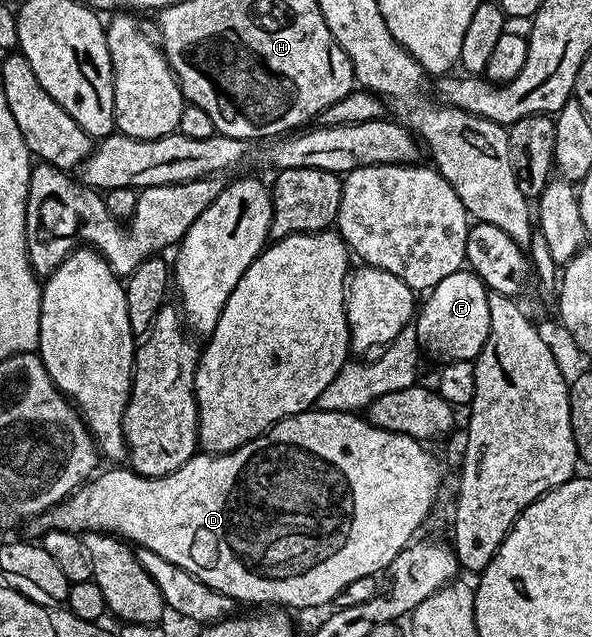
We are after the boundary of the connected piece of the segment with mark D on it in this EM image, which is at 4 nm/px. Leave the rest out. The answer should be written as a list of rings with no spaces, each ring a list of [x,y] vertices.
[[[312,409],[274,423],[264,435],[258,435],[235,451],[225,451],[222,455],[196,453],[189,461],[185,461],[185,465],[161,477],[138,475],[123,465],[112,466],[115,467],[112,471],[100,470],[94,478],[72,491],[63,502],[56,503],[50,510],[30,520],[29,527],[36,533],[101,531],[114,535],[136,548],[157,553],[157,557],[165,557],[165,561],[173,561],[173,565],[181,565],[181,569],[193,573],[198,579],[205,581],[205,585],[225,593],[240,604],[280,603],[283,607],[323,607],[326,603],[334,604],[337,593],[341,593],[345,585],[357,581],[357,577],[378,576],[386,572],[393,557],[397,557],[397,553],[401,553],[416,538],[415,530],[426,521],[427,514],[439,495],[439,463],[423,447],[426,446],[413,437],[373,426],[362,414]]]

